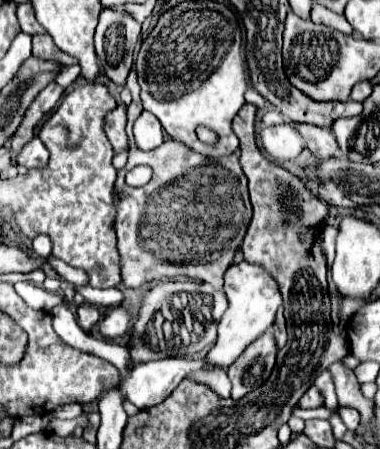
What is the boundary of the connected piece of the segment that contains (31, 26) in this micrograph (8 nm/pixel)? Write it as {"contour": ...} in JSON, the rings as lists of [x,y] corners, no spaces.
{"contour":[[[18,17],[18,21],[20,21],[22,31],[26,31],[26,33],[30,33],[30,35],[46,33],[46,31],[44,31],[44,27],[36,21],[36,17]]]}

